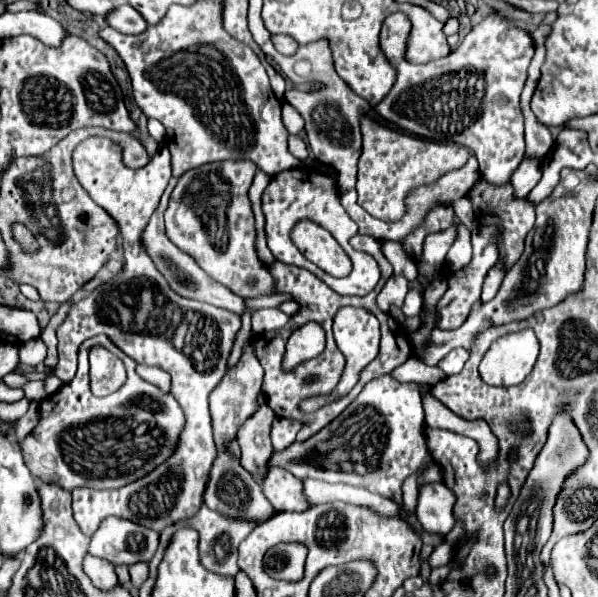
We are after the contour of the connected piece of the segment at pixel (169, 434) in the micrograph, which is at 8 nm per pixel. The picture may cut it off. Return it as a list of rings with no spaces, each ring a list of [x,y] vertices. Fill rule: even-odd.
[[[95,338],[85,340],[79,348],[79,370],[77,370],[73,382],[63,384],[55,394],[51,394],[39,402],[39,414],[41,414],[39,424],[31,434],[27,434],[19,442],[25,466],[31,470],[31,474],[37,480],[55,484],[67,492],[71,492],[77,486],[87,486],[87,488],[97,488],[97,490],[121,488],[121,486],[127,486],[143,476],[147,476],[149,472],[153,472],[157,466],[161,466],[167,458],[171,458],[175,454],[181,432],[185,428],[185,416],[183,416],[179,402],[171,394],[167,394],[167,392],[159,390],[157,386],[139,378],[135,372],[135,362],[131,358],[127,358],[113,342],[109,342],[109,338],[103,338],[101,344],[109,352],[117,352],[117,358],[121,358],[123,364],[127,366],[127,384],[123,384],[123,388],[119,388],[111,396],[105,396],[105,398],[93,396],[89,385],[88,357],[91,346],[95,346]]]

